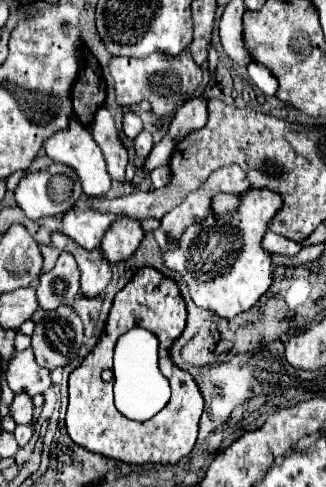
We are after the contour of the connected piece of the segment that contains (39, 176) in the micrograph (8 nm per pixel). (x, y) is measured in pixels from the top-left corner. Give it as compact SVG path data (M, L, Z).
M38 170L32 174L26 174L22 182L16 188L16 202L24 210L24 214L30 220L40 220L46 216L60 216L64 214L64 204L56 206L48 198L48 180L50 172L48 170Z

